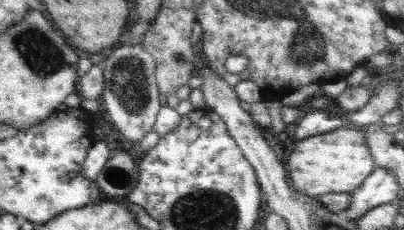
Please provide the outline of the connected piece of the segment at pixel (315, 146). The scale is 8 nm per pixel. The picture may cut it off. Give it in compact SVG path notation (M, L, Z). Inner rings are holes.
M352 125L298 140L285 166L287 181L299 194L318 197L329 193L352 193L376 168L365 144L364 130Z

